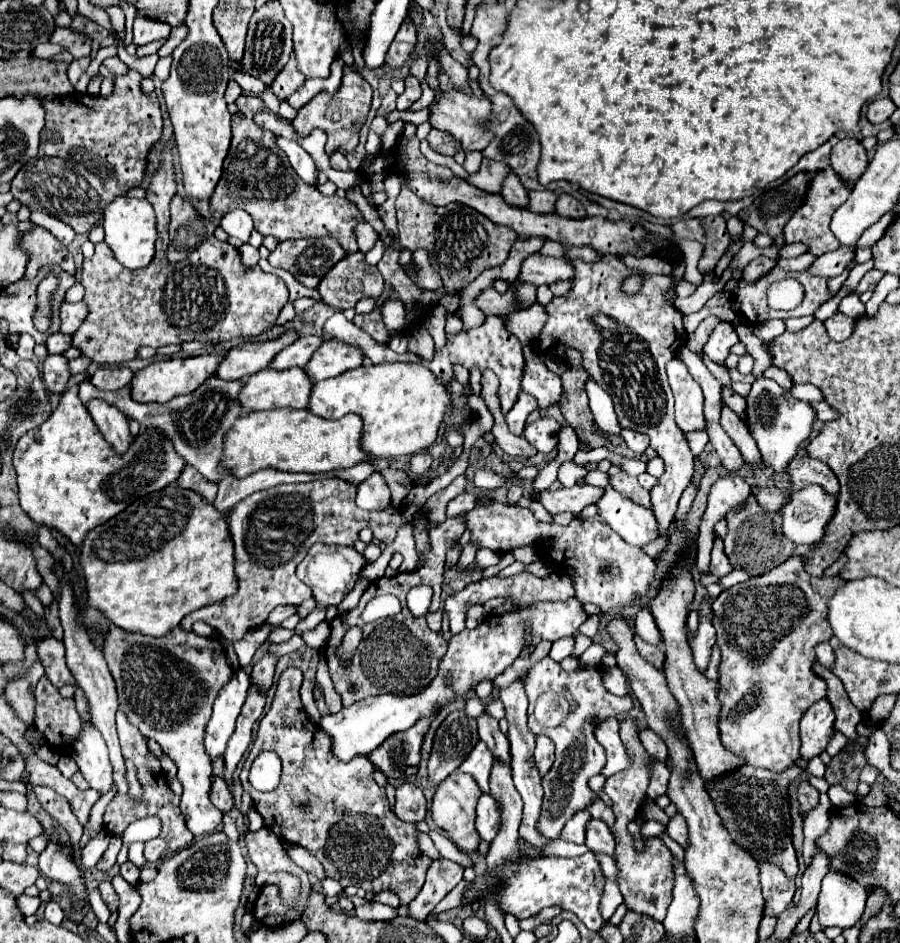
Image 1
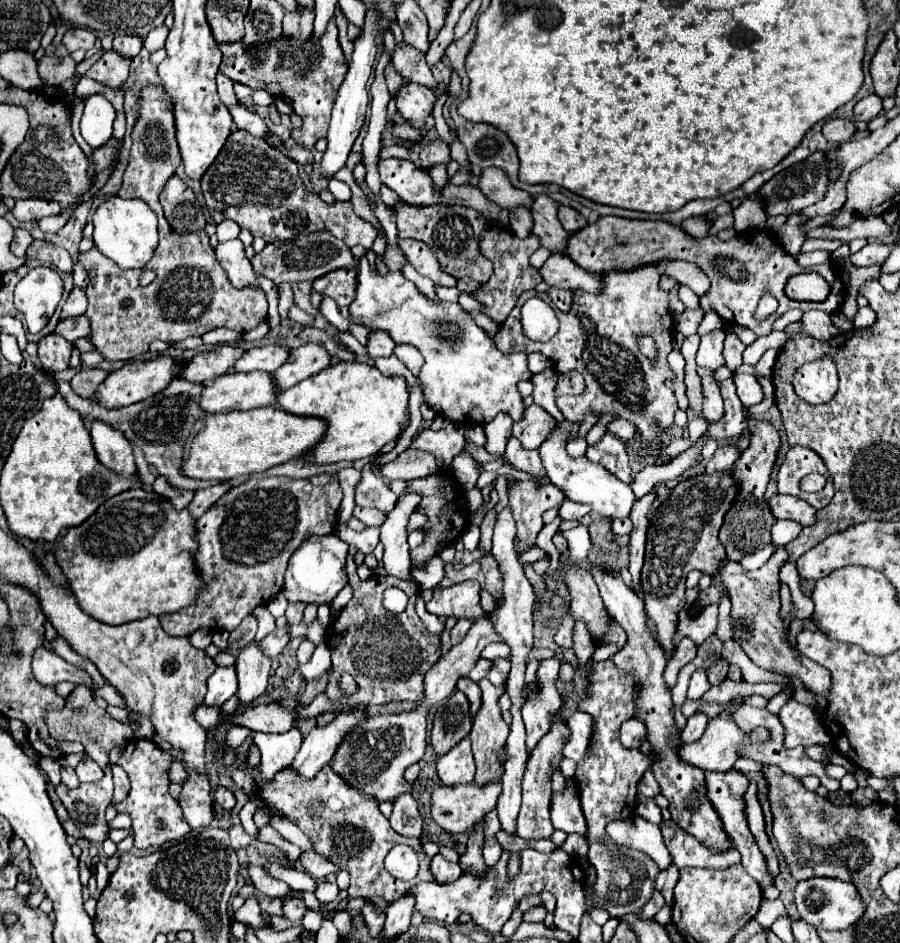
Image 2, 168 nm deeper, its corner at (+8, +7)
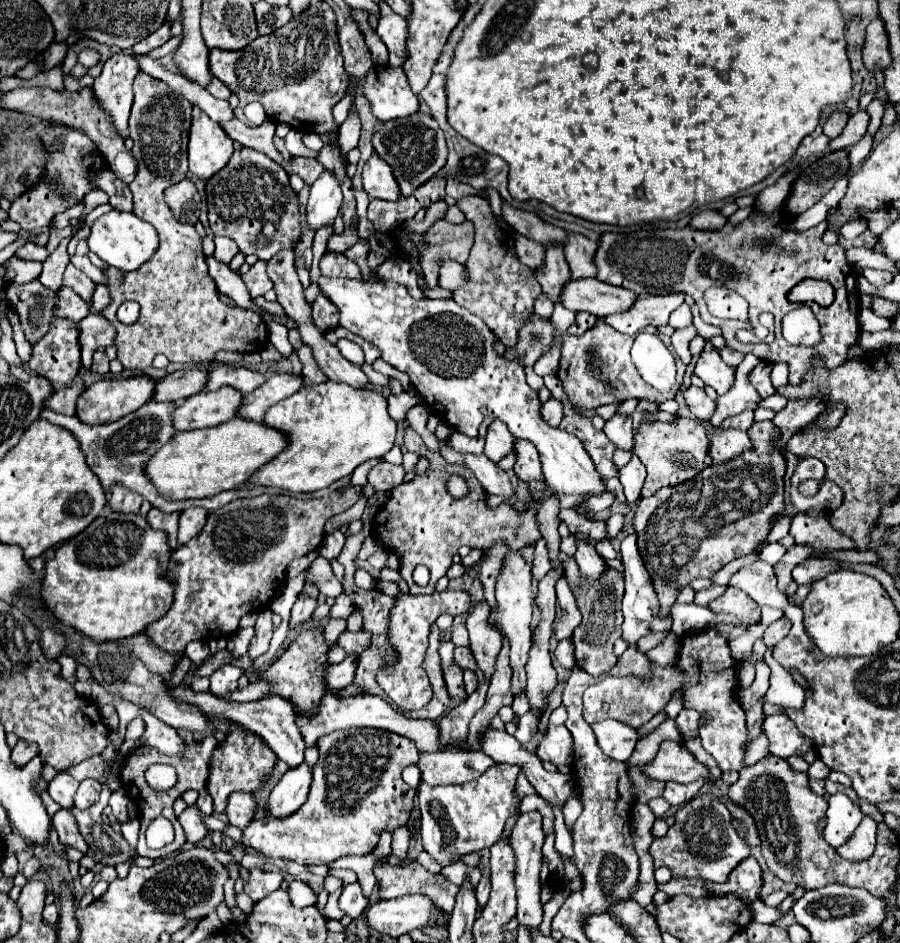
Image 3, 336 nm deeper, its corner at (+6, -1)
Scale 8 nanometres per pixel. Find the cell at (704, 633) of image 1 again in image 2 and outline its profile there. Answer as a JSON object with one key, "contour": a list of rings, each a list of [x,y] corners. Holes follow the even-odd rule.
{"contour":[[[698,668],[698,670],[692,674],[692,680],[690,680],[688,700],[698,700],[708,688],[710,688],[710,684],[708,684],[708,680],[706,680],[706,672],[704,672],[702,668]]]}

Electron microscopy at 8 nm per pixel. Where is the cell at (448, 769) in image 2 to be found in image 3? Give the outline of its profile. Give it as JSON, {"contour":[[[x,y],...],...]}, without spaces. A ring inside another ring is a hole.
{"contour":[[[480,750],[458,752],[434,752],[434,754],[420,754],[418,768],[422,772],[422,782],[430,786],[444,786],[444,784],[464,784],[482,776],[494,762],[486,758]]]}

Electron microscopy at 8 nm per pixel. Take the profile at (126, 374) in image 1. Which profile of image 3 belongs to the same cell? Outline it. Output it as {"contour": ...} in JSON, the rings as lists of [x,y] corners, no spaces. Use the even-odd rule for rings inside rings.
{"contour":[[[72,384],[64,390],[56,390],[50,398],[44,400],[44,408],[50,408],[58,414],[66,414],[66,416],[74,416],[76,412],[76,400],[78,396],[84,392],[82,384]]]}

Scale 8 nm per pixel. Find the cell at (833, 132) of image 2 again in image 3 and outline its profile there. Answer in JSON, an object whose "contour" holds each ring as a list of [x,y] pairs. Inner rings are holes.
{"contour":[[[832,112],[832,114],[828,116],[826,124],[824,124],[824,134],[826,134],[830,140],[836,138],[836,136],[842,132],[842,128],[846,126],[846,122],[848,122],[848,114],[846,114],[846,112]]]}

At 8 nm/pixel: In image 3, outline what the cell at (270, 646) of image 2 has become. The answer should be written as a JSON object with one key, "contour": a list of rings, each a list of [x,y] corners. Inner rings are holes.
{"contour":[[[304,592],[298,594],[298,600],[296,600],[294,606],[292,606],[292,618],[290,618],[290,624],[292,624],[294,628],[302,628],[302,626],[306,624],[306,620],[312,616],[314,608],[316,608],[316,598],[306,596]]]}

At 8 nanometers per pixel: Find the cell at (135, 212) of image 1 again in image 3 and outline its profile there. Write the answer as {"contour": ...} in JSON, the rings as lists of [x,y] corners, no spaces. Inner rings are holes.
{"contour":[[[112,210],[112,212],[100,216],[92,224],[90,236],[86,242],[88,242],[90,252],[94,252],[106,264],[110,264],[118,270],[130,272],[134,268],[140,268],[154,254],[154,248],[158,248],[158,234],[154,234],[154,228],[150,228],[150,224],[140,220],[136,214]]]}

